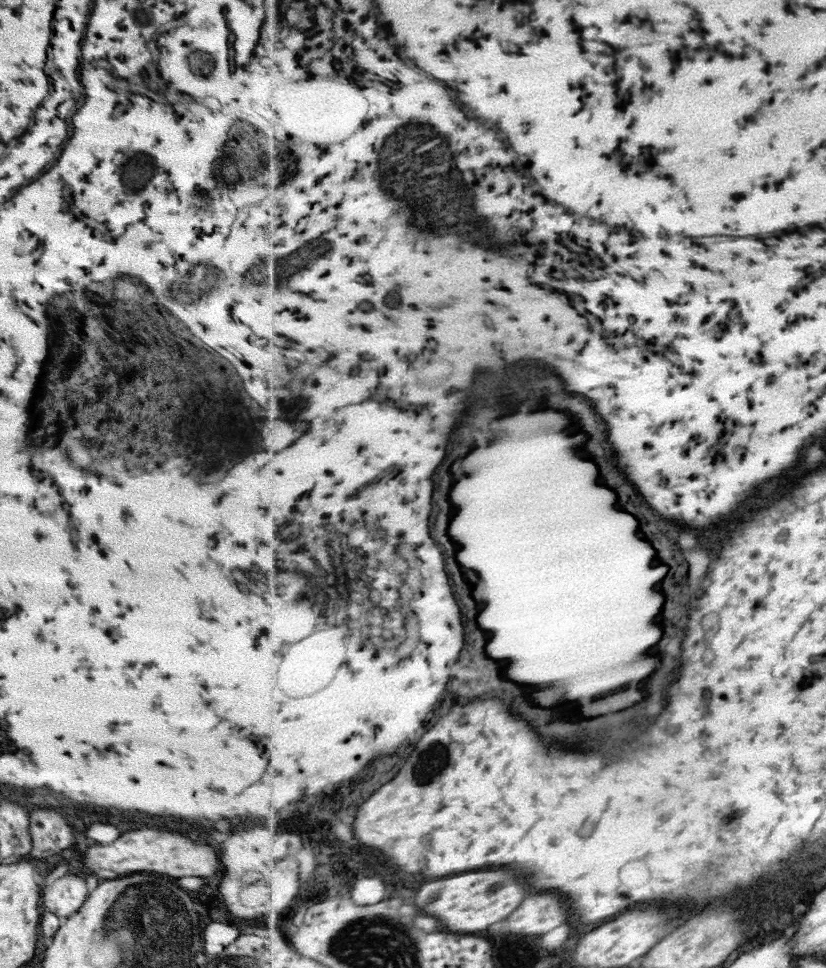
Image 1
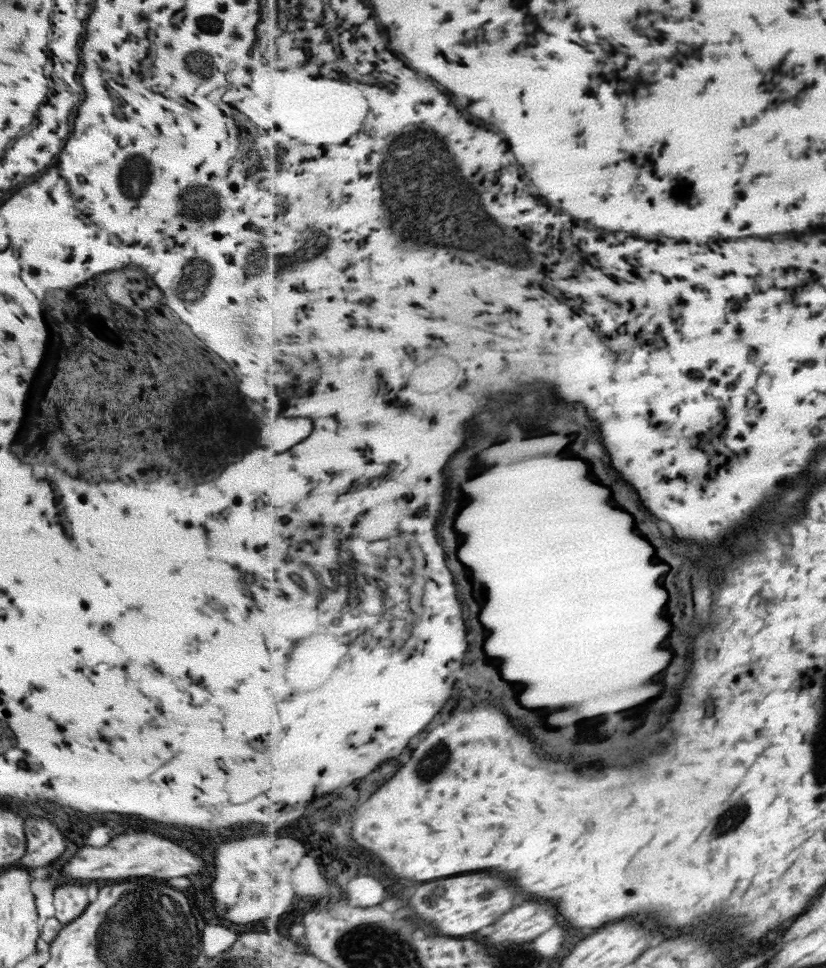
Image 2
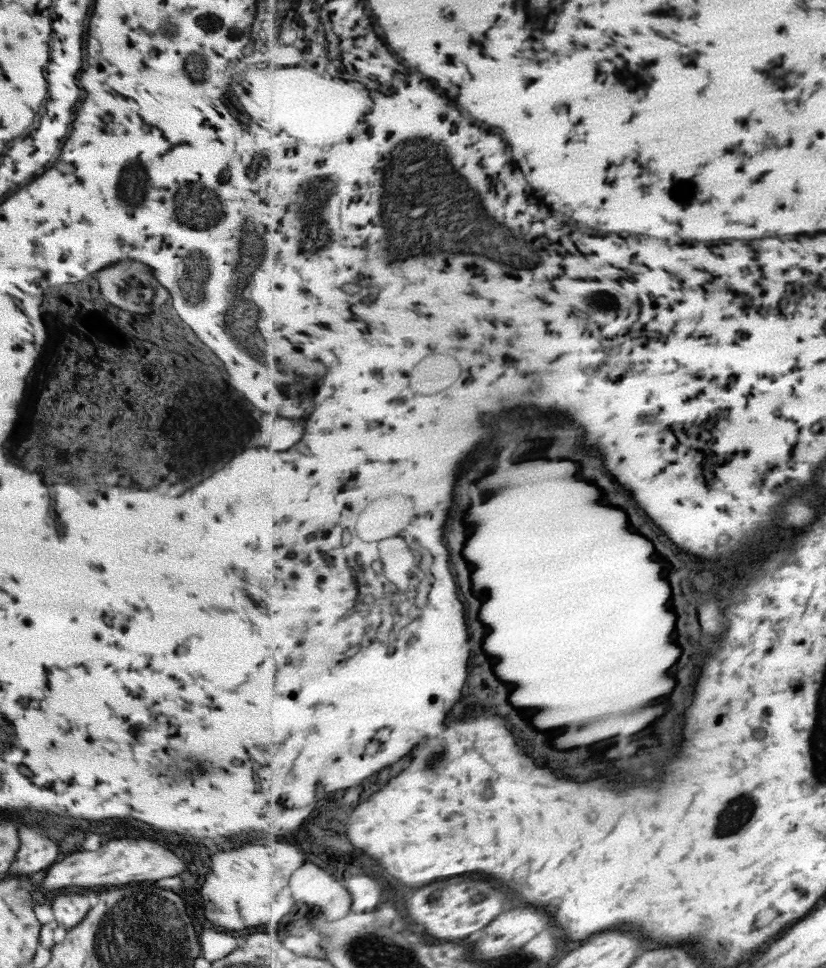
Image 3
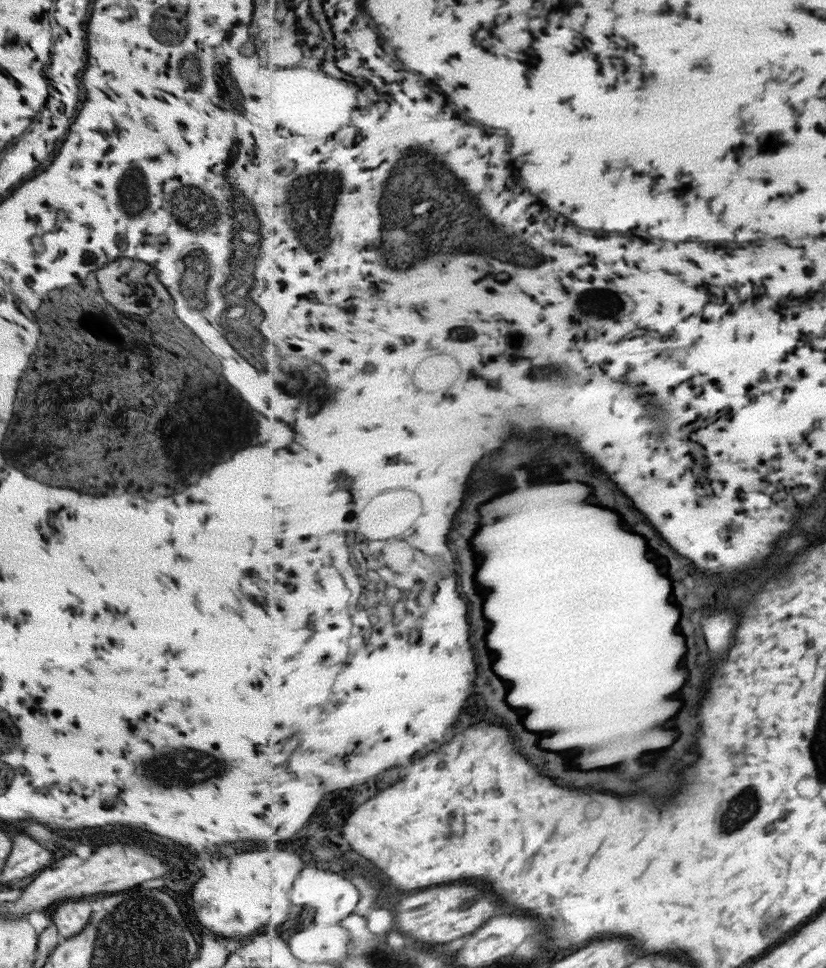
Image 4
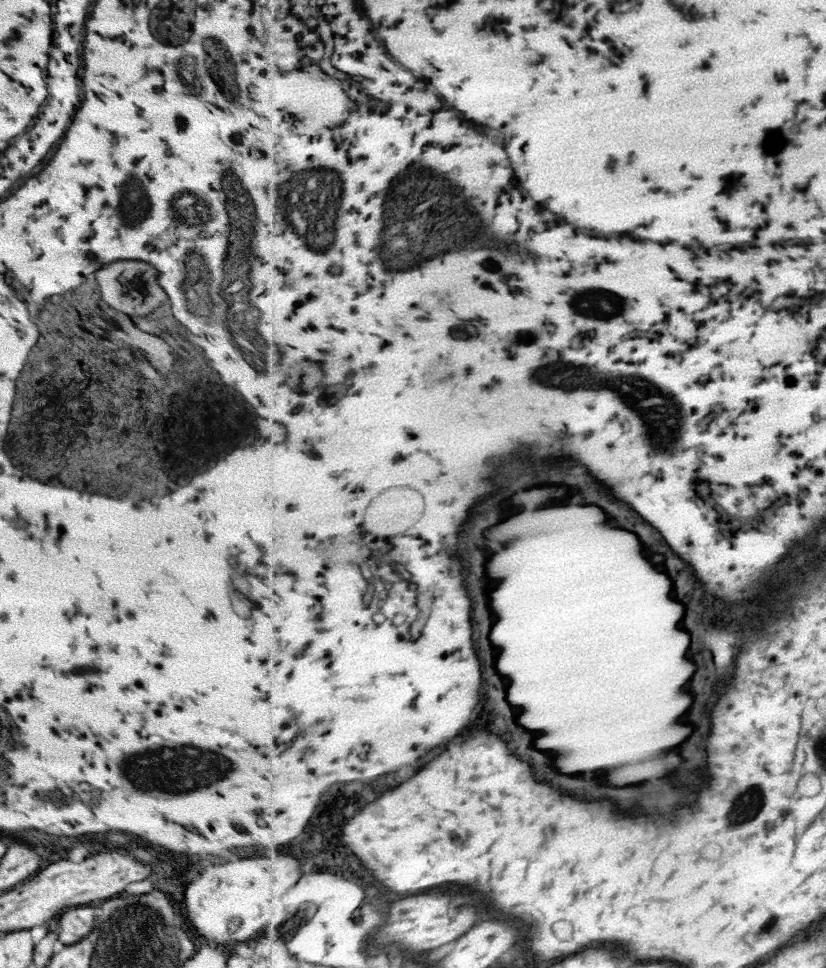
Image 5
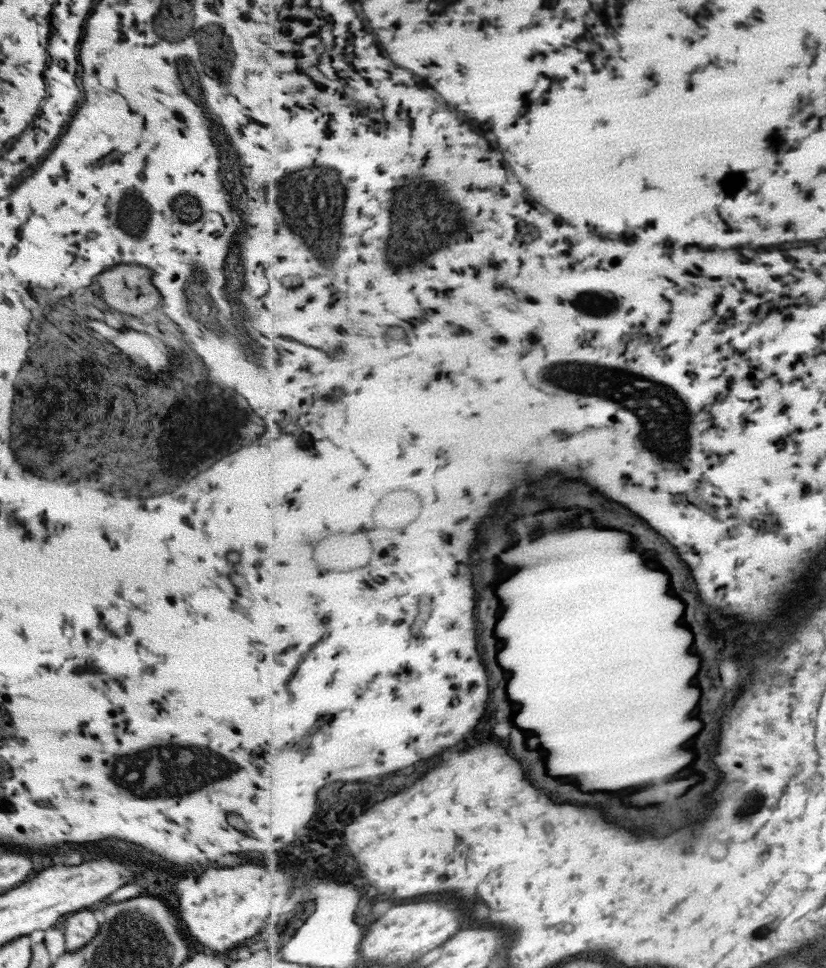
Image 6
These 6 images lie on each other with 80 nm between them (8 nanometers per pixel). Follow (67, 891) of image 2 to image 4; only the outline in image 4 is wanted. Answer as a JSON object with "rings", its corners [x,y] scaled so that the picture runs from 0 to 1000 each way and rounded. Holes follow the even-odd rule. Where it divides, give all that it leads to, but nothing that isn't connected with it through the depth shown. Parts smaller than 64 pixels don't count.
{"rings":[[[105,929],[74,931],[62,941],[64,956],[76,969],[84,969],[103,959],[113,939],[114,935]]]}

